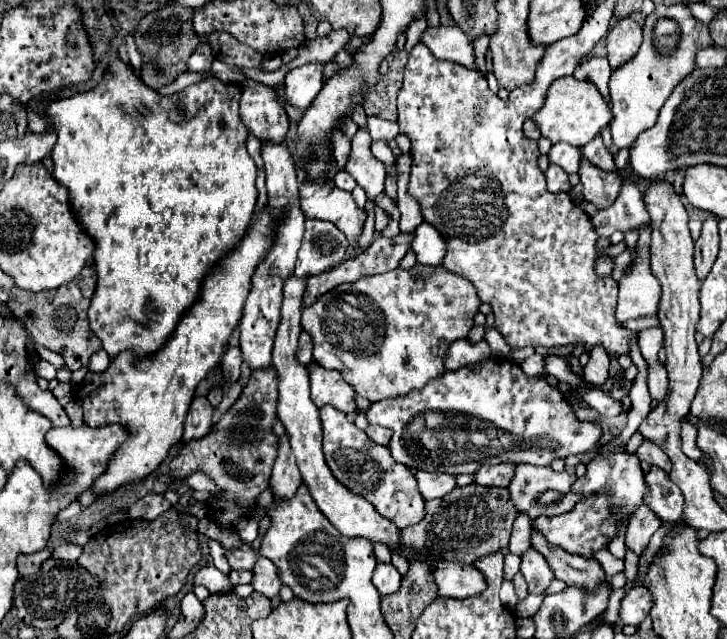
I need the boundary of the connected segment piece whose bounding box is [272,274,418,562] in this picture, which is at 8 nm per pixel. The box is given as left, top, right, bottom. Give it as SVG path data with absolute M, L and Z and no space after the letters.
M290 276L284 282L284 300L282 300L282 308L280 308L280 324L276 330L276 338L274 338L274 350L272 350L272 364L278 370L280 376L280 398L278 398L278 420L284 424L288 436L290 436L290 444L292 444L292 452L296 456L302 480L306 482L306 486L310 488L310 496L314 498L318 510L324 514L324 518L342 534L348 538L366 538L370 542L380 542L386 544L392 552L398 552L400 556L404 556L408 562L416 560L416 548L412 546L404 546L400 540L400 530L396 528L396 524L392 524L390 520L386 520L384 516L380 516L376 512L376 508L372 508L372 504L368 500L362 500L362 496L356 496L354 492L350 492L348 488L344 488L328 470L326 460L322 456L322 424L320 424L320 412L318 408L312 404L310 400L310 378L308 378L308 370L306 366L300 366L298 360L294 360L296 356L296 348L298 348L298 336L302 332L300 326L300 312L302 312L302 294L306 290L306 278L300 276Z

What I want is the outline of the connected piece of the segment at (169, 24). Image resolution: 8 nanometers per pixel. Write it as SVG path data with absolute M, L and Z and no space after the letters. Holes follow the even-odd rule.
M164 6L148 16L144 16L138 26L136 26L136 34L134 34L138 52L144 60L144 68L142 68L142 82L150 88L162 88L166 84L170 84L172 80L178 78L178 74L188 70L188 58L190 54L198 48L200 36L196 36L196 32L192 32L192 10L190 8L180 8L180 6ZM148 60L160 60L160 64L164 64L164 72L156 72L156 68L152 68L152 64L148 64Z

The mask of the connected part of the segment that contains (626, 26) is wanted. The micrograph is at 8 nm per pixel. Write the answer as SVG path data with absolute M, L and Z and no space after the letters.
M622 18L610 32L608 32L608 60L612 70L628 62L636 56L642 44L642 26L632 18Z

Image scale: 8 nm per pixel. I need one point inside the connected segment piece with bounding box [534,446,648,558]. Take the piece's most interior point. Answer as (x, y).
(590, 526)

